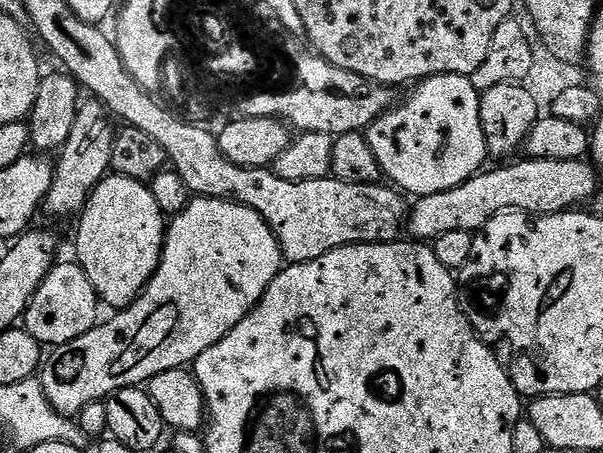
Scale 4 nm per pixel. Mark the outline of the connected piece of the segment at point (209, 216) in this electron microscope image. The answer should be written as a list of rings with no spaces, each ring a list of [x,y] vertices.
[[[196,197],[181,213],[171,218],[164,234],[164,249],[160,266],[148,280],[147,289],[127,309],[111,314],[109,321],[101,320],[86,335],[65,345],[57,345],[47,354],[38,380],[50,407],[61,417],[79,418],[82,407],[104,401],[120,389],[143,386],[162,371],[191,366],[214,343],[218,343],[262,299],[266,287],[282,268],[280,245],[270,227],[245,205],[222,199]]]

